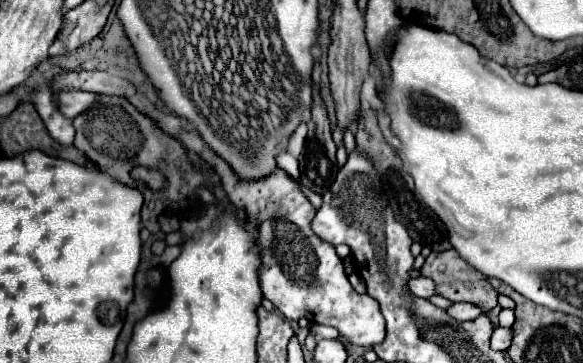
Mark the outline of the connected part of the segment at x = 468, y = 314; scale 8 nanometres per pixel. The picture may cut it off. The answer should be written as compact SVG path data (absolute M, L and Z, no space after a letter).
M454 304L454 306L450 306L448 308L448 314L452 316L452 318L456 318L456 320L472 320L472 318L478 318L480 314L484 314L478 306L472 306L472 304Z

